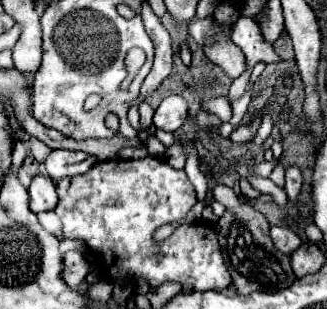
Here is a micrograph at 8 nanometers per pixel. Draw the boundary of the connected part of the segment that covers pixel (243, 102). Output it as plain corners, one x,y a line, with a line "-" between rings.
247,91
245,95
241,95
239,99
231,99
231,107
233,107
233,117
231,117
231,123
239,123
243,119
243,115
247,113
247,107
249,107
249,101
251,101
251,93

